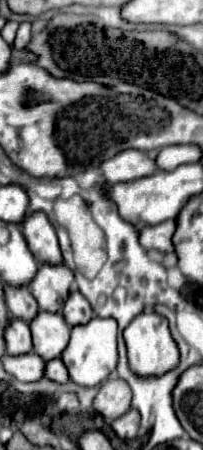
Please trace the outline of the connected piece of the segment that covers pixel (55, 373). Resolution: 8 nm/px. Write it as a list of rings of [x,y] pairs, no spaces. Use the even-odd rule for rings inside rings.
[[[55,358],[55,360],[49,360],[47,362],[47,368],[45,368],[45,376],[57,384],[67,384],[69,382],[69,374],[67,374],[67,368],[65,364]]]

